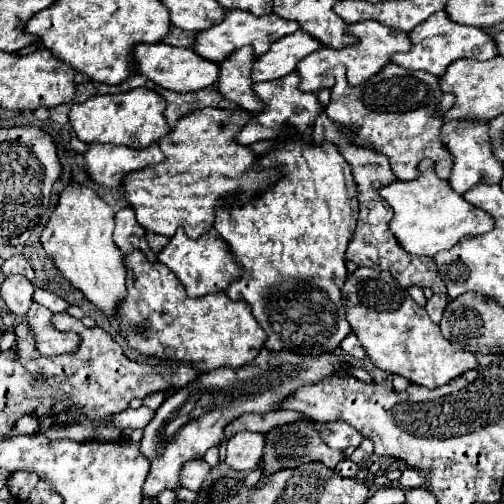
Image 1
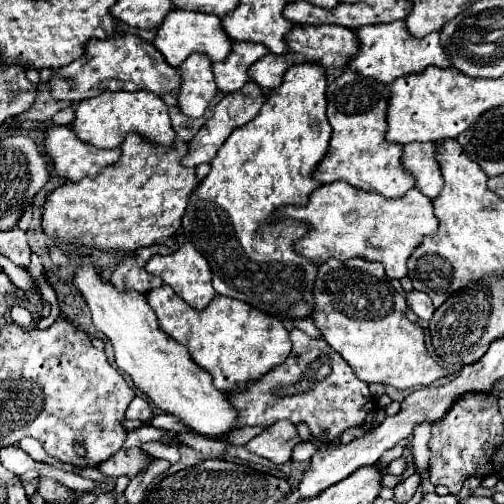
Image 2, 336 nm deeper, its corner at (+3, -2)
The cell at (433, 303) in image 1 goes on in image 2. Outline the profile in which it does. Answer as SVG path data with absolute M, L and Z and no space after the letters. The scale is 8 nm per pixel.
M409 291L409 293L405 295L405 301L407 301L407 307L409 307L417 317L421 317L421 319L425 319L425 321L431 319L435 307L433 307L431 297L429 297L427 293L423 293L423 291Z

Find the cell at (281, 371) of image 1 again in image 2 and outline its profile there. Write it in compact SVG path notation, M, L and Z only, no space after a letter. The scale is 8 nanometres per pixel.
M293 329L291 341L293 351L285 363L269 371L265 379L251 383L245 391L229 393L231 403L239 411L237 425L269 427L281 419L289 419L293 423L305 423L313 437L323 443L331 443L347 429L361 427L365 417L377 409L377 401L369 393L367 383L355 379L351 367L347 367L341 355L327 347L323 339L313 339L299 329Z

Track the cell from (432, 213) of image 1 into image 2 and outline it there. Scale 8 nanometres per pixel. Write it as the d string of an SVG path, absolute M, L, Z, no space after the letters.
M335 181L317 187L303 207L279 207L273 219L295 219L309 227L307 235L295 241L295 251L311 263L323 263L329 257L339 261L361 257L365 261L383 263L389 279L407 275L407 259L411 249L419 245L423 235L435 233L439 221L433 215L431 199L411 189L403 197L387 199L377 191L361 191L347 181Z

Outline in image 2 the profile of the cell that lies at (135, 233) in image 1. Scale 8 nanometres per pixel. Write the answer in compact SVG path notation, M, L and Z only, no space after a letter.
M129 257L113 271L113 285L119 291L133 289L141 295L147 295L151 291L151 275L137 263L137 259Z

